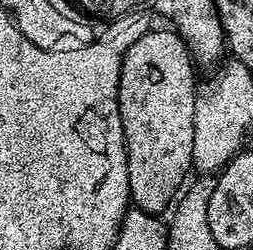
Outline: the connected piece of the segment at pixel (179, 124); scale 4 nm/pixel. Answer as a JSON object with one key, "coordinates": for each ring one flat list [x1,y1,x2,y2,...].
{"coordinates":[[175,29,152,30,149,34,141,33,130,44,122,60,118,104,120,119,124,129,124,148,128,152,128,193,130,202,137,210,148,214,163,215,173,205,174,199,185,185,184,177,193,169,194,152,194,112,198,97,198,82,192,55,184,39]]}

